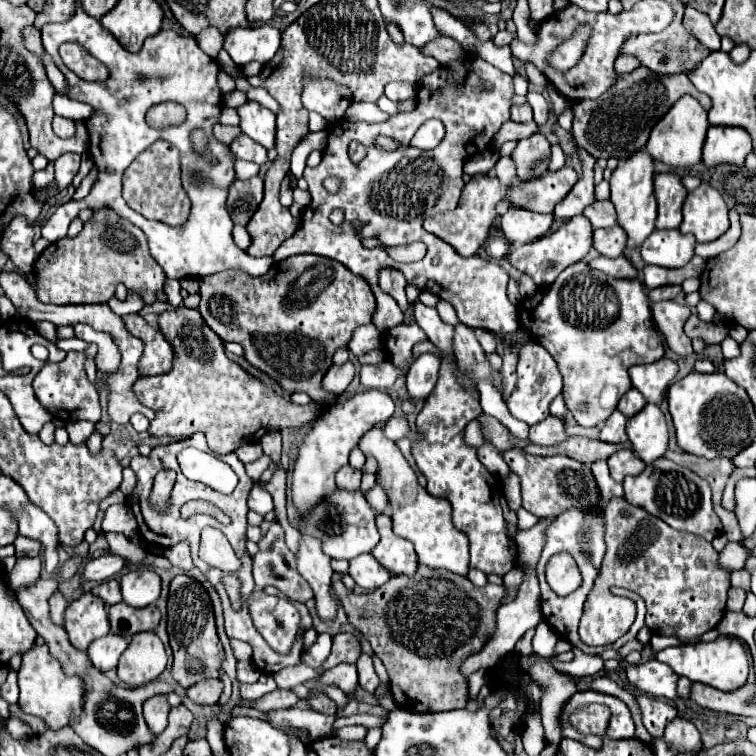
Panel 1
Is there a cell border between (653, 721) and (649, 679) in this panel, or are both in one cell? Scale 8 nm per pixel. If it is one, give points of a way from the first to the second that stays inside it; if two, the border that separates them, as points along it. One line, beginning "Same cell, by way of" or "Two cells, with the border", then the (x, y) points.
Two cells, with the border (632, 690), (637, 690), (637, 692), (647, 696), (653, 696), (653, 698), (665, 698), (665, 700), (669, 700), (674, 704)

